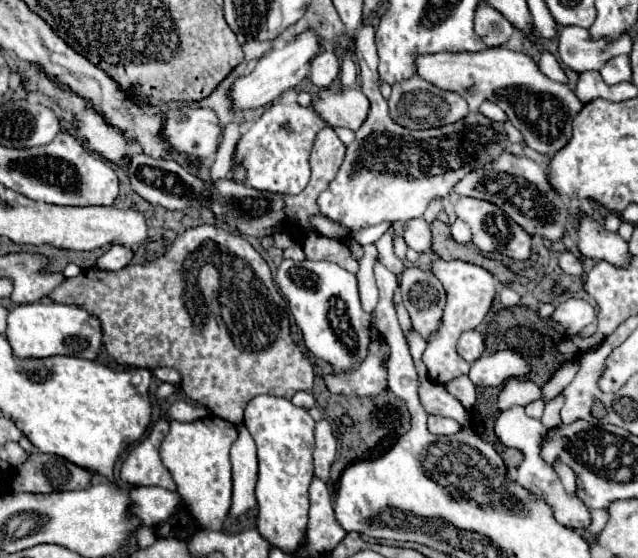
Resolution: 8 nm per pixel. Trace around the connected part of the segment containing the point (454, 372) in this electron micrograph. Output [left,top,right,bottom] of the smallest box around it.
[422,259,498,385]

